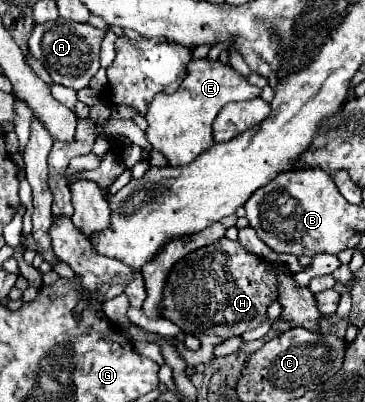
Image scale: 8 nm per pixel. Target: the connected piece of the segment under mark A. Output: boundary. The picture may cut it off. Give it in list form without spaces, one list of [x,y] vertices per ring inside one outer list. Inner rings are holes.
[[[57,18],[53,22],[37,24],[29,38],[29,52],[41,60],[55,84],[81,90],[99,70],[99,48],[105,38],[105,30],[93,28],[89,24],[79,24],[73,20]]]

